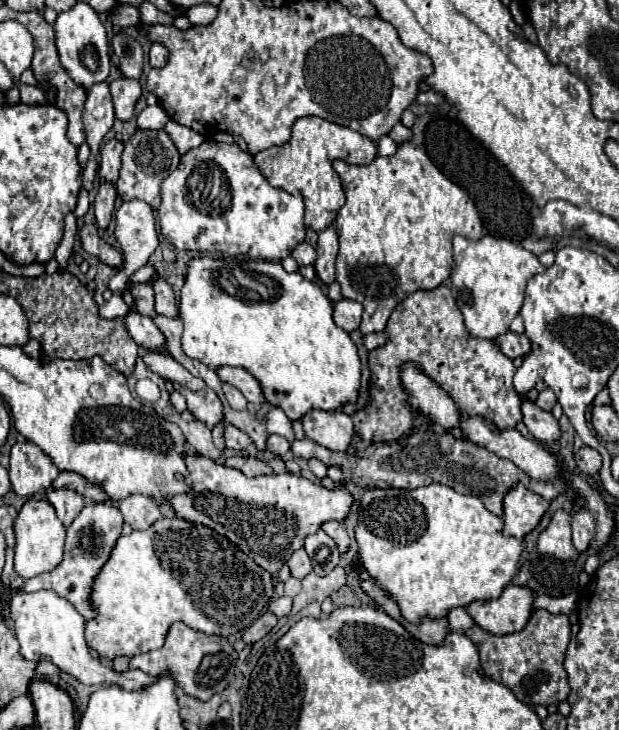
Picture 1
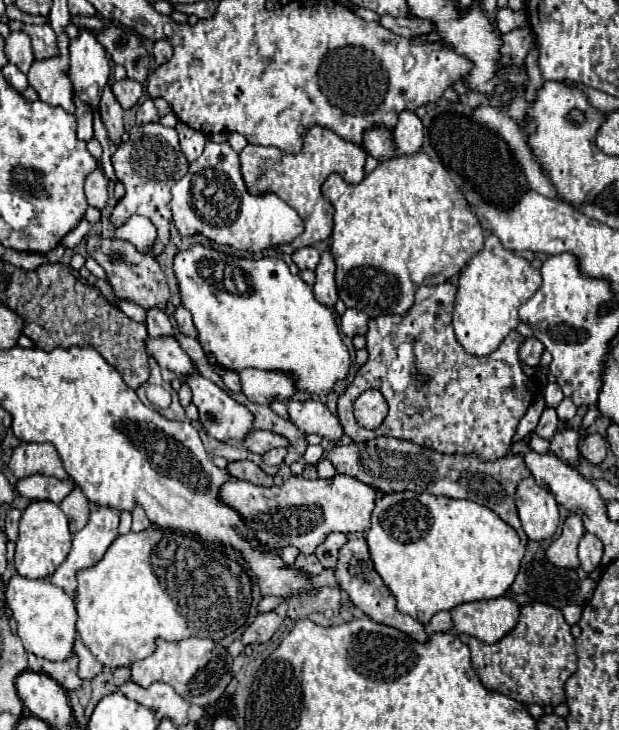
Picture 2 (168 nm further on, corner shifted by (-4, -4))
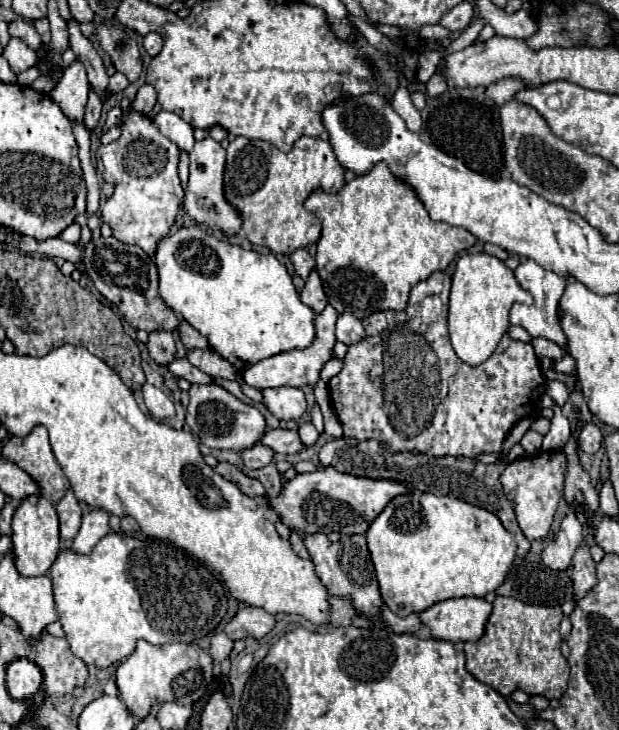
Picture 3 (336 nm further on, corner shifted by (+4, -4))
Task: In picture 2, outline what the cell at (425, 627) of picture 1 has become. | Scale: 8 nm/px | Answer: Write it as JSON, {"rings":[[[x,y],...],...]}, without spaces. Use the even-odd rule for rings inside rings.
{"rings":[[[349,536],[347,544],[339,550],[339,562],[337,562],[337,568],[335,568],[335,576],[337,576],[337,582],[341,586],[341,590],[345,590],[349,594],[349,598],[353,600],[353,604],[363,612],[367,614],[371,620],[379,622],[379,624],[387,624],[387,626],[393,626],[405,634],[409,634],[413,640],[417,642],[427,642],[429,636],[425,632],[425,626],[417,620],[413,620],[411,616],[405,616],[401,614],[397,608],[395,608],[395,596],[391,594],[391,590],[383,584],[383,580],[379,578],[379,574],[375,572],[373,568],[373,562],[369,558],[369,550],[367,550],[367,542],[365,538],[361,536]]]}

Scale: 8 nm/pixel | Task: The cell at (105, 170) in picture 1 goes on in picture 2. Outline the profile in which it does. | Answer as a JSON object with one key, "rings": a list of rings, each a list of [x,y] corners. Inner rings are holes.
{"rings":[[[105,86],[105,90],[103,90],[99,108],[101,108],[101,120],[103,120],[103,124],[105,124],[107,132],[109,132],[111,142],[115,146],[119,146],[121,144],[121,136],[125,132],[123,130],[123,112],[125,110],[117,104],[117,100],[115,100],[115,96],[113,96],[109,86]]]}

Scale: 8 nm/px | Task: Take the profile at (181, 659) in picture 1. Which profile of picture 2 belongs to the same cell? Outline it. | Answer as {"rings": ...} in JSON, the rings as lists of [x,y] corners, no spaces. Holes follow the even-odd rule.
{"rings":[[[159,638],[157,650],[149,658],[131,664],[131,680],[145,688],[151,686],[153,682],[165,682],[173,686],[175,692],[183,696],[187,702],[209,706],[219,700],[219,696],[225,692],[227,684],[231,682],[233,678],[231,664],[233,664],[233,656],[227,654],[227,650],[223,650],[215,640],[187,638],[179,642],[169,642]]]}

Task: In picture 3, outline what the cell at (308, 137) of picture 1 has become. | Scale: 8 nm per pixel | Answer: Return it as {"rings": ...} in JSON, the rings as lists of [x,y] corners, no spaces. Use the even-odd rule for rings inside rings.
{"rings":[[[301,136],[283,160],[281,150],[269,142],[235,138],[227,146],[223,192],[227,202],[243,216],[241,228],[253,244],[273,252],[293,254],[299,248],[315,244],[321,236],[321,220],[303,208],[305,198],[317,188],[337,194],[345,184],[343,174],[345,170],[327,140]]]}

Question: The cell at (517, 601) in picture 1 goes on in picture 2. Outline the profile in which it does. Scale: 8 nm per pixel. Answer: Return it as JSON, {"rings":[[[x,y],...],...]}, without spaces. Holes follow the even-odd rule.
{"rings":[[[501,596],[493,600],[467,602],[451,610],[455,630],[475,636],[487,644],[499,642],[515,622],[519,622],[519,610],[515,598]]]}

